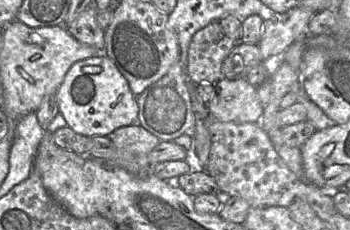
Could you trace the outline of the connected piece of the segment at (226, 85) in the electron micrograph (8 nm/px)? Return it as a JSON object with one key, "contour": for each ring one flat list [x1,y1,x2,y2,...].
{"contour":[[221,78,213,84,213,96,207,103,212,118,223,122,257,122,263,114,257,87,244,78]]}

